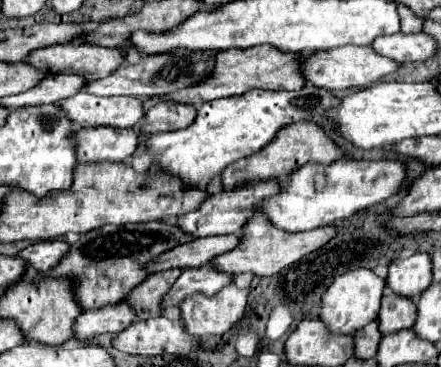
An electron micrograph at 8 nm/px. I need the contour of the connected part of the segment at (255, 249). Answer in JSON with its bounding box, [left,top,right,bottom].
[211,214,337,276]

